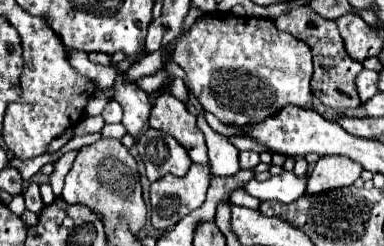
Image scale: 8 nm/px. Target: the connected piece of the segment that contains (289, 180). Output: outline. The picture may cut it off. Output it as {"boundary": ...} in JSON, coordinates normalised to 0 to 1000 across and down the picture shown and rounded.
{"boundary":[[[737,699],[727,715],[706,715],[690,740],[648,732],[648,748],[638,748],[638,772],[680,821],[685,813],[727,813],[737,829],[753,829],[794,789],[799,715],[779,724],[763,699]]]}

